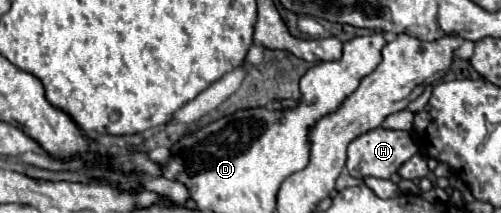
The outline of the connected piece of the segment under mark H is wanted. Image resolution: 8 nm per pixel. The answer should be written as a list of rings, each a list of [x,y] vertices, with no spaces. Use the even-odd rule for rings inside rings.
[[[372,129],[358,139],[354,139],[348,147],[348,161],[346,169],[352,177],[364,179],[364,177],[378,177],[378,179],[390,179],[392,173],[398,171],[398,167],[408,161],[418,151],[418,145],[414,141],[414,135],[410,131],[394,131],[394,129]]]

